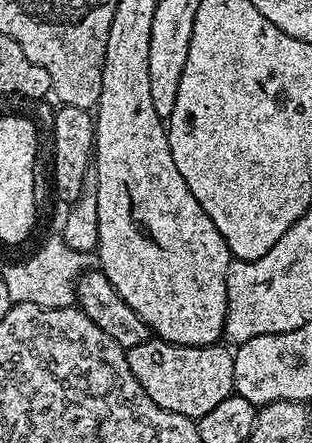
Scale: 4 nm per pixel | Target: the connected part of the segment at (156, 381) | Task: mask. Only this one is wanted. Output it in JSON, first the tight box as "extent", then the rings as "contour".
{"extent":[125,337,235,421],"contour":[[[151,337],[140,345],[125,348],[125,353],[132,377],[140,381],[140,389],[144,389],[160,409],[197,421],[204,413],[216,409],[220,401],[235,394],[234,357],[229,346],[222,346],[185,347]]]}

